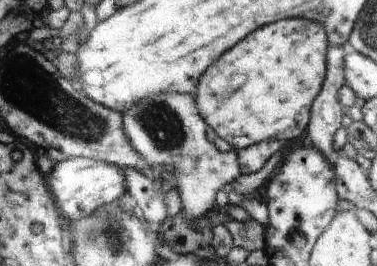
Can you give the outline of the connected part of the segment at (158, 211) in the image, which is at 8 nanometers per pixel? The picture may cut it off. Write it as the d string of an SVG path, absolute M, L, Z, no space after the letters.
M125 168L129 181L129 192L143 208L146 218L154 225L160 226L169 217L169 207L165 203L168 189L157 189L153 177L145 177L137 168Z

